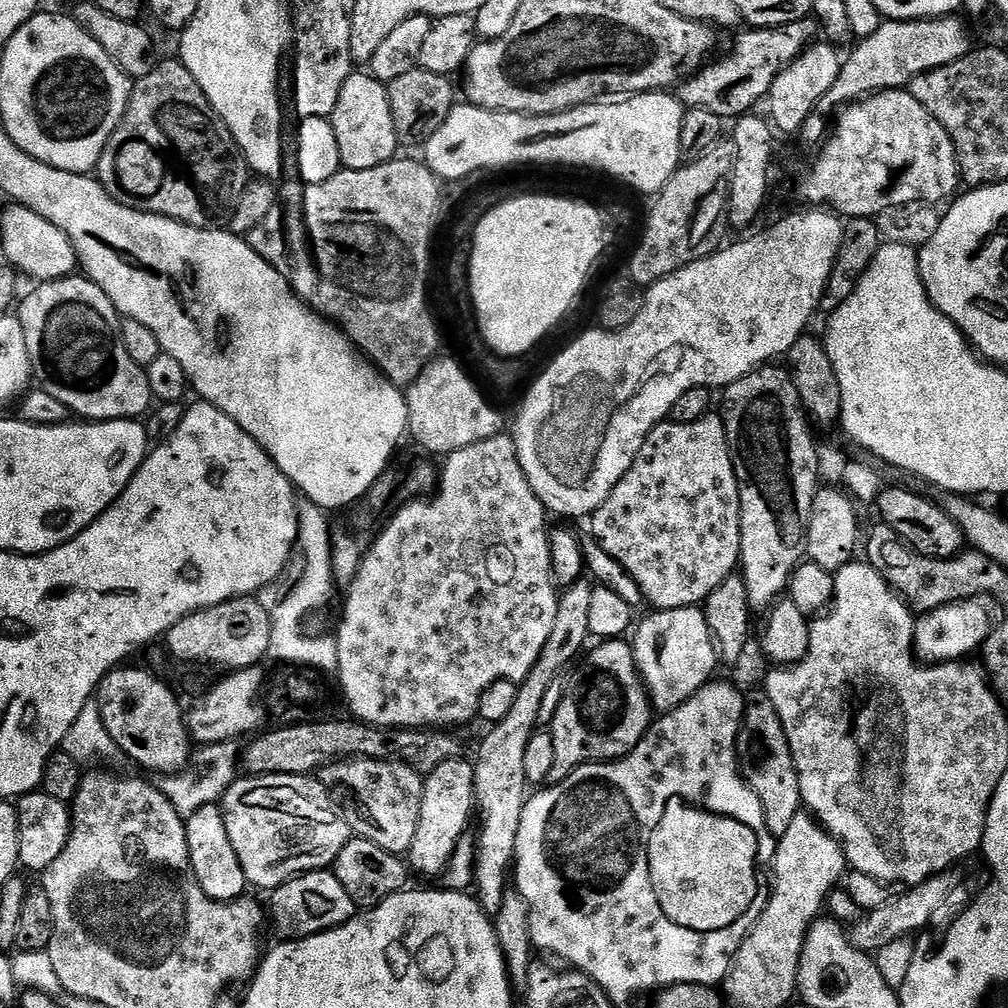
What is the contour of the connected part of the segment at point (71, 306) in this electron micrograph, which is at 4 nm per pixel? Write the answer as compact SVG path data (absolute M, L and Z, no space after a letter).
M84 274L46 280L35 287L24 301L19 301L18 311L22 334L26 334L26 350L30 354L35 383L46 394L64 403L69 413L76 415L77 412L80 415L77 417L88 422L143 417L154 404L148 373L138 367L130 354L126 354L126 346L120 338L120 315L109 296L98 287L95 280Z

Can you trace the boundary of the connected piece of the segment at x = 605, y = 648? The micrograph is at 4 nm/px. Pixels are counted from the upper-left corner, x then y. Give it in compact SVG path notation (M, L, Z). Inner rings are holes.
M617 638L605 640L595 646L597 648L592 653L589 651L579 661L580 669L573 674L572 681L564 684L562 706L558 706L558 714L554 714L550 725L554 738L554 767L548 775L549 785L560 784L581 764L611 762L627 756L644 737L654 720L654 709L648 699L647 688L640 681L640 671L632 657L631 643L627 639Z

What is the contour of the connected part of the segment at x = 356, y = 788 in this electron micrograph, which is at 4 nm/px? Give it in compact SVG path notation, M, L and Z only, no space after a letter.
M345 758L321 768L318 780L325 789L341 788L356 799L372 825L362 832L363 839L382 846L382 850L407 854L418 830L418 814L422 810L424 776L411 763L394 760L361 760Z

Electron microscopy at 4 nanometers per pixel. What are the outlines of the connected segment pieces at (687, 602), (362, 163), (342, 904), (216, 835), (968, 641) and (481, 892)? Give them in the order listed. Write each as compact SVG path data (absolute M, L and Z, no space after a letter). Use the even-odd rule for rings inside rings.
M709 414L698 422L658 424L646 438L642 450L638 450L638 458L634 458L630 470L626 470L626 474L618 482L618 486L614 486L614 490L610 490L610 498L606 498L606 502L602 502L600 509L592 513L590 523L592 523L590 535L596 539L598 546L602 546L602 550L606 550L606 554L610 554L610 558L622 562L622 566L626 566L626 570L630 570L630 578L634 578L634 582L638 582L645 601L649 605L653 604L651 606L653 609L665 612L675 608L694 608L703 605L705 598L714 594L714 590L718 590L718 586L722 586L724 579L737 571L740 562L740 487L738 478L734 474L734 462L730 454L728 435L724 429L723 419L719 415Z
M353 71L346 86L342 86L338 106L330 112L334 132L338 134L341 165L350 170L370 170L382 166L387 160L395 160L398 156L396 147L402 144L396 133L387 87L375 76L364 72Z
M332 870L306 872L303 876L293 876L275 889L271 896L270 924L276 927L281 941L301 940L307 936L337 928L338 925L352 919L358 912L350 894L346 894L342 882L338 882L335 871Z
M219 803L204 805L193 816L187 817L186 842L190 846L190 862L198 878L198 886L202 886L209 898L231 904L245 895L248 879L246 874L242 874L242 862L238 862L238 854L234 854L230 834L226 834L224 809Z
M973 598L960 600L956 604L947 604L933 612L923 613L916 621L916 633L912 647L917 660L929 666L951 664L963 661L972 651L979 649L988 640L994 627L992 608L987 599Z
M588 578L574 582L574 586L559 593L558 618L554 622L550 642L544 648L540 663L536 665L532 675L517 687L514 706L510 706L491 725L492 733L481 742L480 749L474 755L475 811L478 813L478 824L480 820L480 832L476 836L474 895L489 914L496 913L502 906L502 898L510 884L510 869L516 858L518 826L522 826L522 810L530 792L526 766L522 763L526 759L526 745L538 731L538 710L542 707L542 697L546 690L550 690L550 686L561 679L560 671L585 651L584 643L589 643L590 601L593 594L594 584Z

